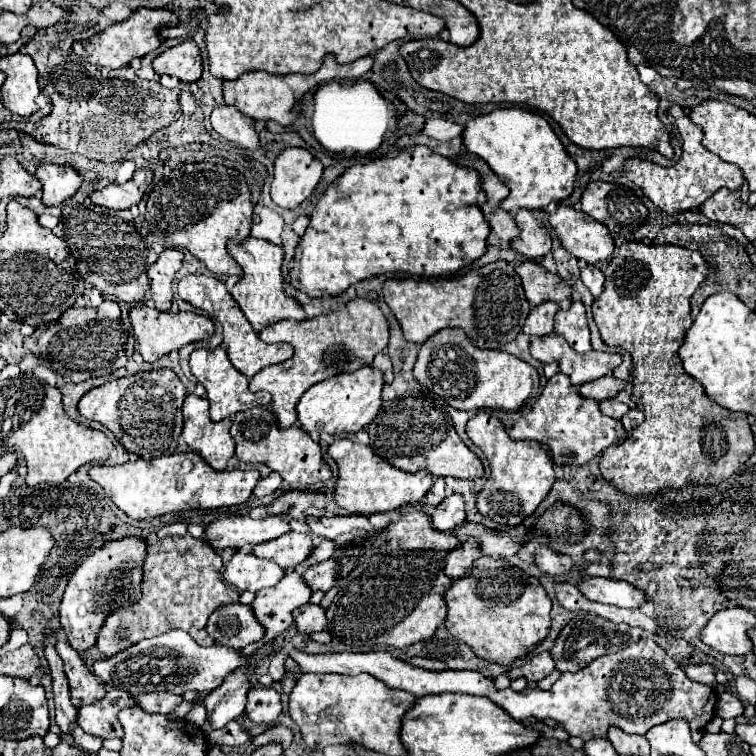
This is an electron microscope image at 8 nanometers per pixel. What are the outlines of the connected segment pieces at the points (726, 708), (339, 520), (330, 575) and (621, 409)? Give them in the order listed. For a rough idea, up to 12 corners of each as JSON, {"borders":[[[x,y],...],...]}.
{"borders":[[[734,693],[718,695],[716,715],[738,717],[744,705]],[[364,515],[308,517],[310,531],[336,539],[356,529],[370,531]],[[328,559],[302,573],[312,591],[338,583],[338,563]],[[616,399],[600,401],[602,413],[608,417],[620,419],[628,405]]]}

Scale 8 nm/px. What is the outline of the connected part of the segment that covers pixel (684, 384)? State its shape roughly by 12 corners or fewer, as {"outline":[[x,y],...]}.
{"outline":[[630,241],[592,315],[644,423],[600,457],[630,497],[718,485],[746,413],[682,369],[698,251]]}

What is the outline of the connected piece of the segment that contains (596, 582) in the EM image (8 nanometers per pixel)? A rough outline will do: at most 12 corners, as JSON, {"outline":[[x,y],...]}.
{"outline":[[588,577],[578,591],[588,601],[638,609],[644,593],[626,581]]}

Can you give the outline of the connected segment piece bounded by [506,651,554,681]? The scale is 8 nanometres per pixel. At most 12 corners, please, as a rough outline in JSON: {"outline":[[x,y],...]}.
{"outline":[[548,651],[532,657],[526,665],[506,671],[512,681],[540,681],[554,669]]}

